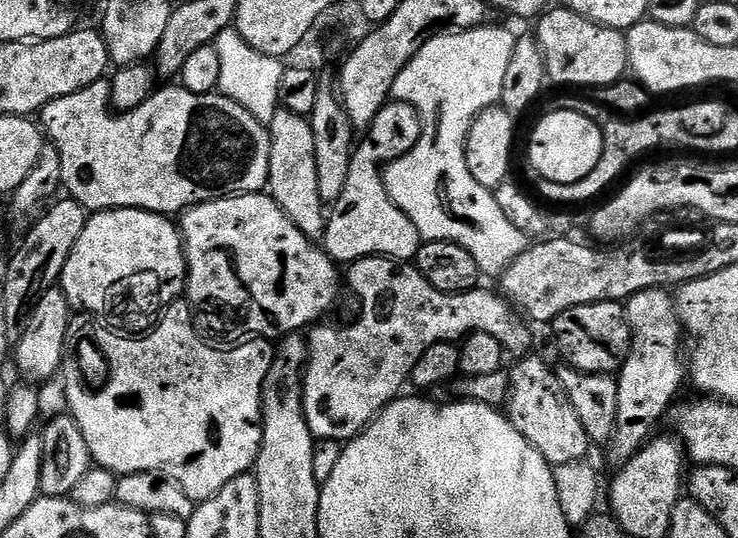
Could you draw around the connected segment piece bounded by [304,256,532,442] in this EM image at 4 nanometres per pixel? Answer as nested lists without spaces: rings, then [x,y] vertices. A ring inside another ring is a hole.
[[[367,256],[347,265],[346,284],[352,287],[353,294],[360,299],[360,313],[356,321],[345,328],[316,326],[306,336],[308,366],[304,369],[304,417],[317,441],[347,442],[360,435],[383,408],[387,408],[405,391],[404,384],[406,388],[411,381],[418,358],[422,358],[430,346],[456,344],[471,332],[481,332],[494,334],[494,338],[504,344],[505,353],[512,355],[513,352],[513,357],[523,357],[531,349],[528,348],[532,344],[529,321],[499,291],[487,292],[484,286],[477,286],[470,292],[434,290],[434,286],[422,278],[415,263],[389,260],[387,256]]]

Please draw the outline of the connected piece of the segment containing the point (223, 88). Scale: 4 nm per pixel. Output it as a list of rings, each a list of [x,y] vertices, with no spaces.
[[[235,27],[222,30],[214,47],[218,50],[218,59],[222,62],[219,95],[238,102],[238,106],[258,118],[260,124],[271,125],[276,109],[281,107],[280,87],[286,67],[285,61],[281,57],[267,56],[254,50],[254,46],[250,46],[250,42],[246,42],[246,38],[242,38],[242,34],[236,31]]]

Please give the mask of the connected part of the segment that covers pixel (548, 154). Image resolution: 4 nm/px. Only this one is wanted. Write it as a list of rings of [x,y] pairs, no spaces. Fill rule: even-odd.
[[[553,110],[549,116],[544,116],[537,122],[536,129],[528,140],[528,160],[540,180],[573,184],[582,182],[582,178],[586,178],[586,174],[598,166],[603,145],[604,130],[601,125],[590,122],[590,118],[582,118],[582,114]]]

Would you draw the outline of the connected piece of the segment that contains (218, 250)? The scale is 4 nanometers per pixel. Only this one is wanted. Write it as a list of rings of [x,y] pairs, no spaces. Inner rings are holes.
[[[267,194],[223,196],[202,202],[179,217],[178,227],[188,260],[186,299],[197,313],[236,324],[252,338],[283,338],[315,325],[340,296],[342,272],[317,241],[306,238]]]

